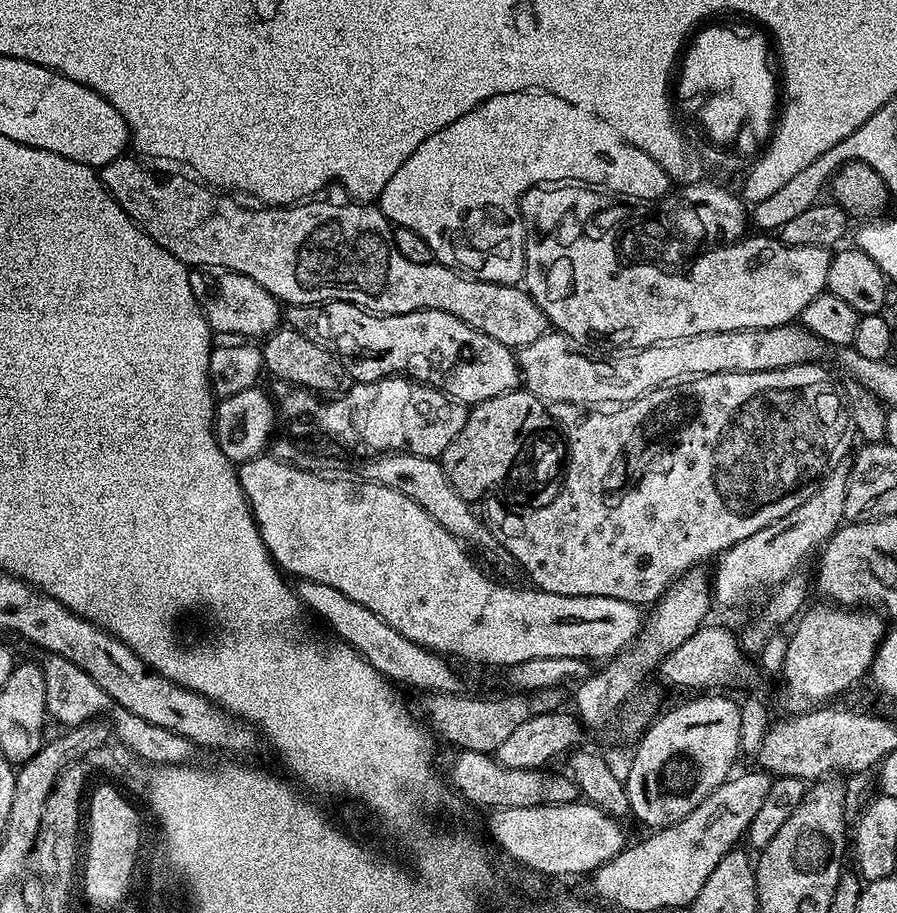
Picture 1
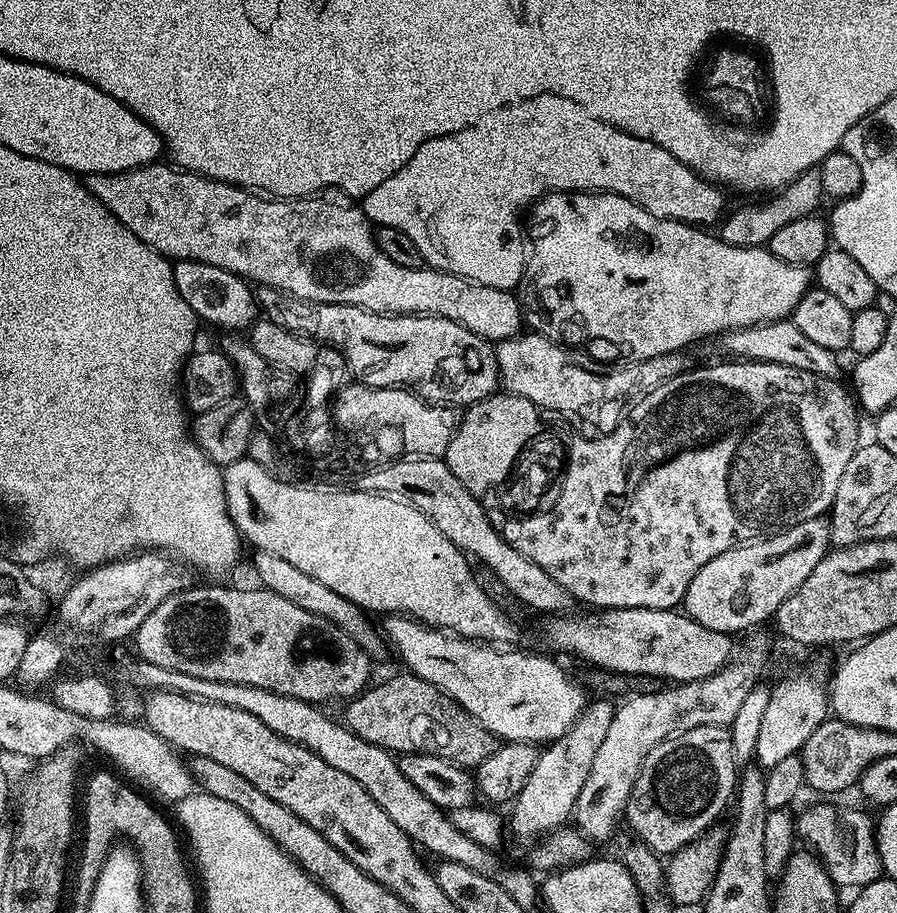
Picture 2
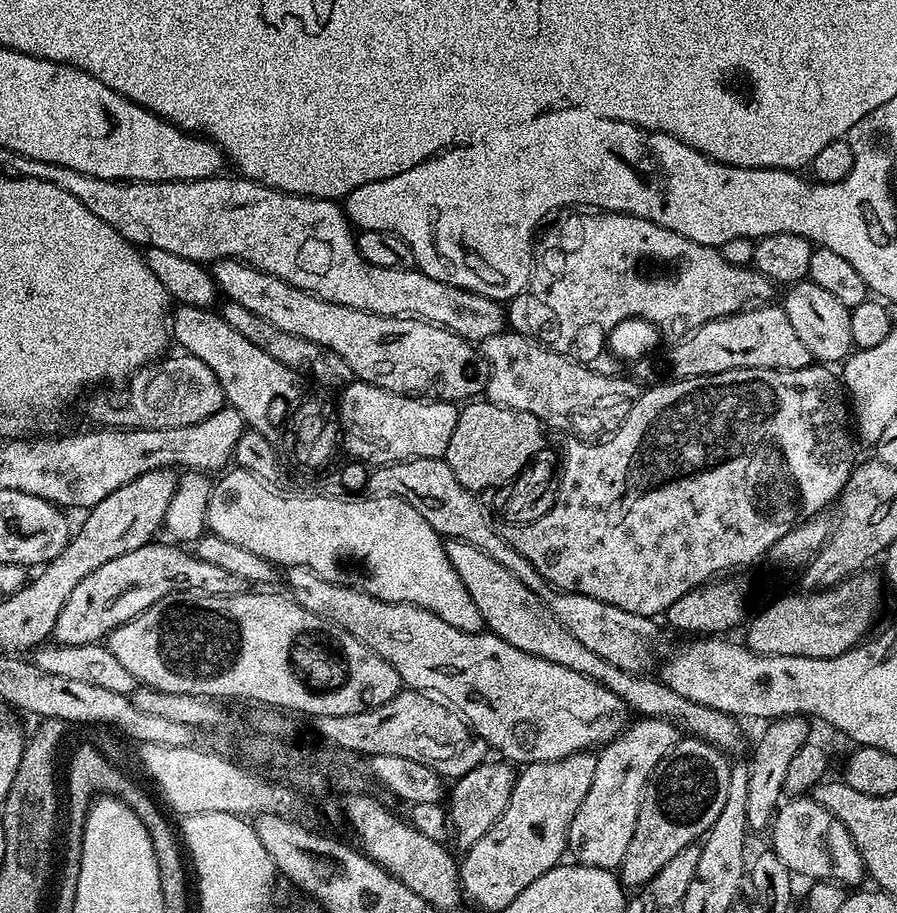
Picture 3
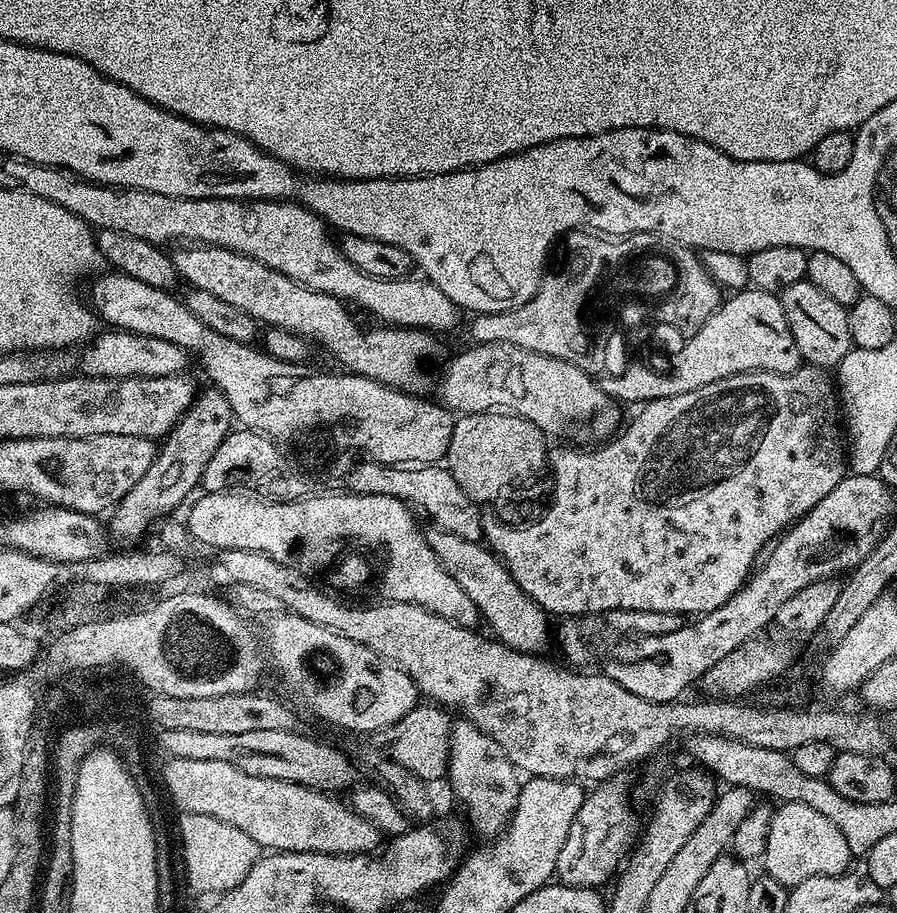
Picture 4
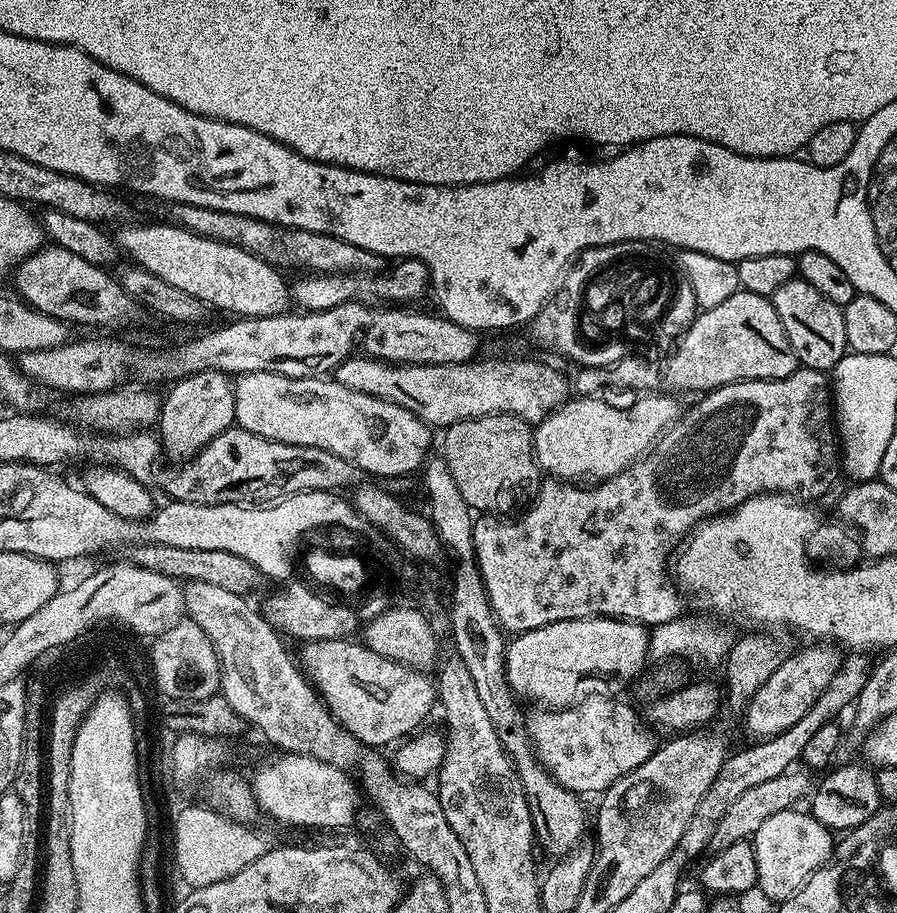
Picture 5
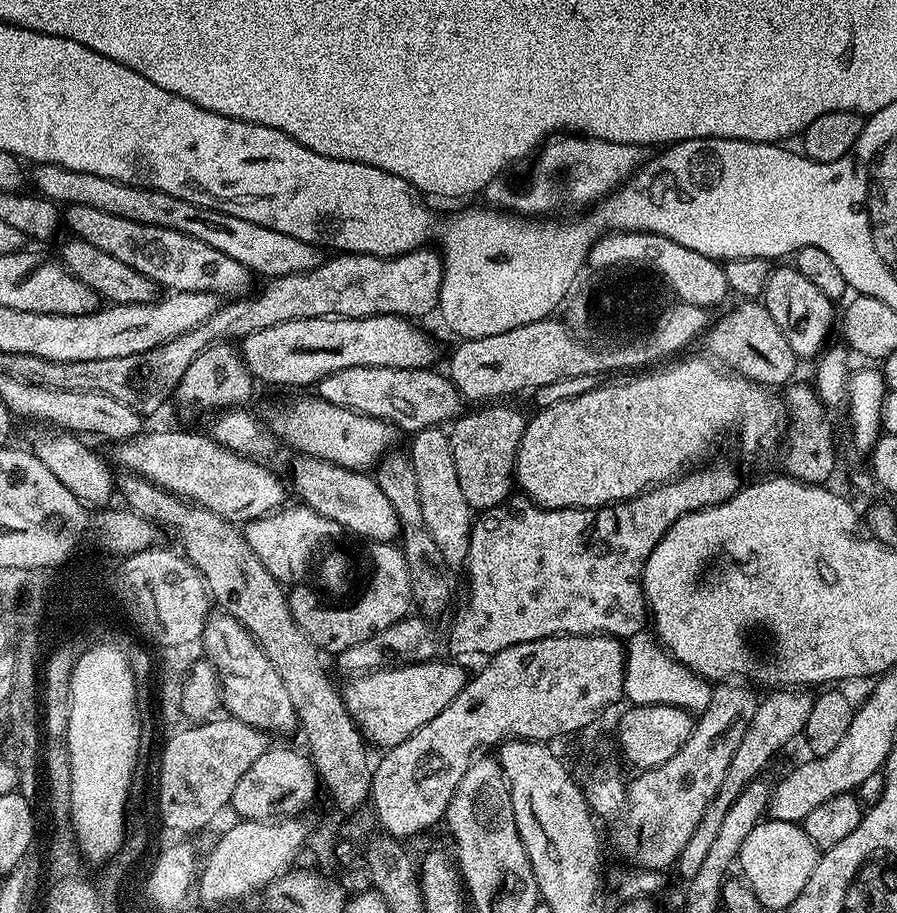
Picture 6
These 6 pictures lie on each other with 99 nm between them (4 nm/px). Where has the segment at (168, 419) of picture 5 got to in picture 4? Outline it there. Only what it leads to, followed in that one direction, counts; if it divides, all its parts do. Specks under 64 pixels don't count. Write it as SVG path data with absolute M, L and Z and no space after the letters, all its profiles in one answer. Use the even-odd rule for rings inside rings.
M211 386L205 388L205 392L203 389L197 395L186 414L182 414L180 421L172 427L172 431L163 437L150 470L146 470L146 474L138 478L134 490L127 492L119 504L111 509L112 521L106 524L106 532L113 545L139 545L139 540L147 534L152 523L155 525L171 517L174 513L172 511L184 499L187 501L197 491L196 487L201 487L210 458L214 458L218 446L222 446L222 442L234 428L234 417L230 402L226 402L226 394Z

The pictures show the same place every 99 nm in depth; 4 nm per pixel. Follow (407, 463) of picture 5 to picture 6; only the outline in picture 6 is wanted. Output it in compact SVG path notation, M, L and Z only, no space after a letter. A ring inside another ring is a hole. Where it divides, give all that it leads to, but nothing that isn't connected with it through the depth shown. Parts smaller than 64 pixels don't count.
M318 394L300 396L297 400L290 401L288 406L278 409L272 416L270 428L281 441L284 439L293 448L293 453L331 460L343 468L357 470L371 469L394 444L394 428L388 421L334 406Z

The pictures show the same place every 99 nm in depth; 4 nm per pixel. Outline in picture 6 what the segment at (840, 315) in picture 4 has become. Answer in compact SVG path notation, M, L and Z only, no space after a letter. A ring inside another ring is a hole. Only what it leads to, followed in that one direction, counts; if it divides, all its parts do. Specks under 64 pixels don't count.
M794 266L788 268L773 267L768 274L768 281L764 287L762 297L764 309L778 322L778 330L786 334L786 342L790 342L790 350L794 350L797 358L804 356L819 357L826 347L824 339L828 336L828 323L832 320L833 301L822 294Z

